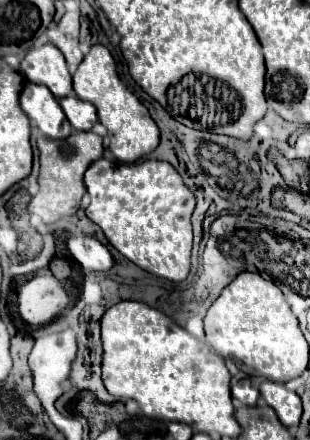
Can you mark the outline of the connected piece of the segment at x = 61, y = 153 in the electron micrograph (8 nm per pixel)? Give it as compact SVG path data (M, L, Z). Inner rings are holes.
M72 132L64 140L48 140L38 138L38 152L40 152L40 192L28 204L28 212L36 214L42 222L52 224L64 216L76 214L82 204L82 196L86 194L84 186L84 172L88 166L98 160L104 152L102 138L94 132Z

